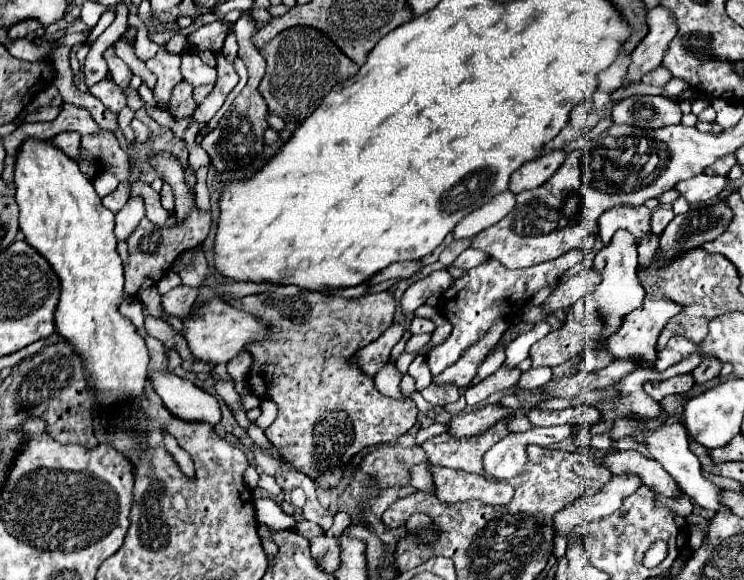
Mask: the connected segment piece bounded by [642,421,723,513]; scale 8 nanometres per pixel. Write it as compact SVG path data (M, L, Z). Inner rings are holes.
M675 421L673 425L665 426L664 423L660 427L651 429L646 427L643 432L643 443L645 447L649 449L651 457L663 465L663 469L681 485L681 491L685 495L689 495L699 507L703 509L709 509L713 513L717 511L723 511L723 505L719 503L719 487L713 485L711 481L707 481L703 475L701 475L701 465L699 465L699 459L693 455L693 451L689 449L689 437L687 437L687 431L685 427Z

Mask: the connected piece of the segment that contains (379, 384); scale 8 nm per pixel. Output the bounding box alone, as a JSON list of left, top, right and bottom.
[375,359,403,399]

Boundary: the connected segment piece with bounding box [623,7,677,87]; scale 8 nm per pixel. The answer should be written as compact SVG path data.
M651 9L645 15L645 21L649 25L649 33L645 35L645 39L641 39L641 45L637 45L637 49L631 53L631 65L623 79L623 87L641 83L643 75L657 69L663 61L667 45L677 33L673 15L667 9Z

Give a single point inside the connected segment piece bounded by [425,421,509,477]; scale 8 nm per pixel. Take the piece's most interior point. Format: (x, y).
(444, 450)

